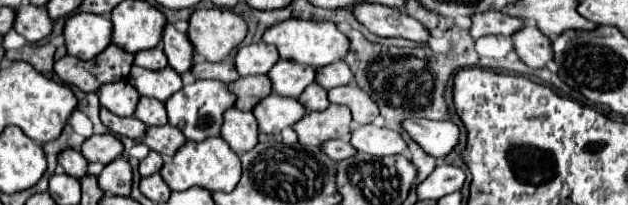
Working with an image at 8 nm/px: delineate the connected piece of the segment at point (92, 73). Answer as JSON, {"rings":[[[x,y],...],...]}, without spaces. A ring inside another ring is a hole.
{"rings":[[[109,45],[97,59],[81,61],[73,59],[71,55],[59,59],[55,63],[55,73],[61,77],[61,81],[79,87],[85,93],[99,91],[105,83],[125,81],[129,77],[129,71],[133,67],[133,55],[127,51],[121,51],[121,47]]]}

